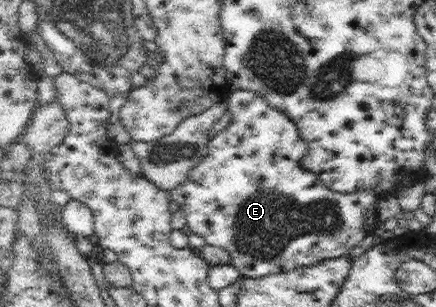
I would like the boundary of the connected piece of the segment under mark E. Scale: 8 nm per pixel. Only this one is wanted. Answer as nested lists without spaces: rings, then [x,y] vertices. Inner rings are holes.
[[[238,90],[238,92],[233,92],[230,100],[230,108],[232,108],[233,112],[230,126],[210,141],[208,157],[204,157],[202,162],[192,169],[190,179],[186,180],[186,183],[178,187],[178,189],[174,189],[174,191],[170,192],[173,200],[180,205],[180,212],[187,215],[189,221],[188,226],[192,232],[200,237],[204,237],[207,244],[222,246],[226,248],[226,250],[229,250],[234,266],[237,266],[237,268],[241,270],[242,275],[256,278],[297,270],[302,266],[317,266],[324,260],[341,258],[342,256],[353,254],[353,250],[356,246],[360,246],[368,236],[376,233],[376,230],[382,224],[378,207],[383,199],[379,196],[379,193],[375,192],[376,188],[366,188],[366,191],[359,191],[355,194],[345,194],[330,188],[318,174],[314,174],[312,169],[308,170],[308,168],[302,164],[305,160],[304,156],[310,152],[310,144],[302,138],[301,128],[294,122],[293,117],[285,113],[282,109],[274,108],[274,105],[271,105],[265,96],[253,90]]]

